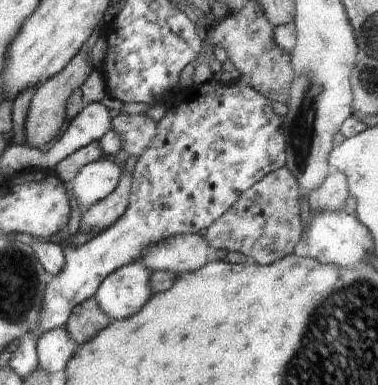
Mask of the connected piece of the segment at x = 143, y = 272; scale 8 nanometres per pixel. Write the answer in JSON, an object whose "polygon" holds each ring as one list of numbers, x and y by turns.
{"polygon":[[139,262,119,267,99,286,94,297,111,320,133,317,151,299,152,271]]}

